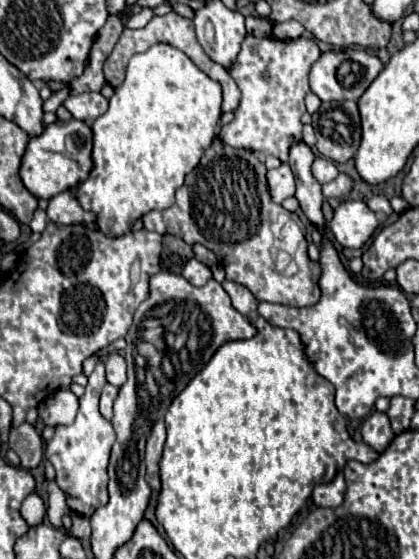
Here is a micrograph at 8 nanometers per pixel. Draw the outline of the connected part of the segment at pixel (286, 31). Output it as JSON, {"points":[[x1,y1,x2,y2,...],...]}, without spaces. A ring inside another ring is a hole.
{"points":[[286,21,286,23,274,25,272,33,282,41,290,41,290,39,298,39,304,33,304,25,300,25,298,21]]}

